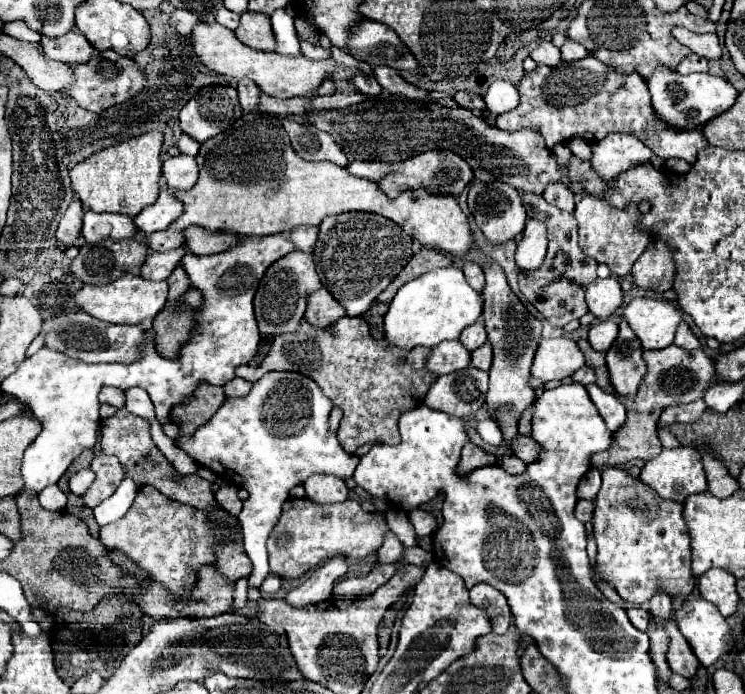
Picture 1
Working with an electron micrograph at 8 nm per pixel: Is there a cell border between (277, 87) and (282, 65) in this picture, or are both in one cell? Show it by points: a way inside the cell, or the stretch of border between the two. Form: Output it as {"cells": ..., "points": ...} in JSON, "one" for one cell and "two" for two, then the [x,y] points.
{"cells":"one","points":[[278,76]]}

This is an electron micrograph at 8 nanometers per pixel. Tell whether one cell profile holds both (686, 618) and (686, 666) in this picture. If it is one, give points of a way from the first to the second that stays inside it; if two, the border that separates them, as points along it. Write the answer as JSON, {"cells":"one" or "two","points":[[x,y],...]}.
{"cells":"two","points":[[672,619],[675,619],[681,634],[693,649],[700,665]]}

